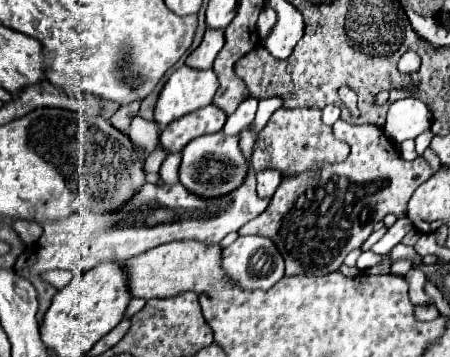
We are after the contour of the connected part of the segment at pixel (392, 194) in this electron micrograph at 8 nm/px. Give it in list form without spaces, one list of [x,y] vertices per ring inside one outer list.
[[[338,120],[334,124],[334,136],[352,148],[344,162],[314,166],[306,174],[282,178],[268,210],[238,230],[240,236],[258,234],[270,238],[286,260],[286,276],[326,276],[336,272],[346,254],[360,248],[372,234],[376,222],[388,214],[396,218],[406,216],[410,196],[434,174],[422,156],[406,162],[398,154],[398,146],[376,126],[354,126]]]

